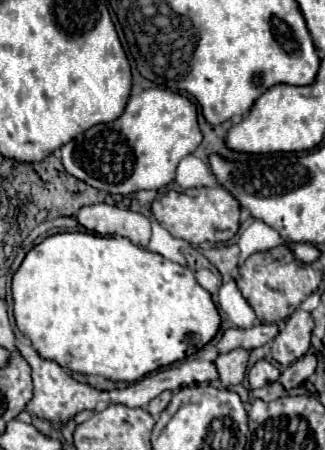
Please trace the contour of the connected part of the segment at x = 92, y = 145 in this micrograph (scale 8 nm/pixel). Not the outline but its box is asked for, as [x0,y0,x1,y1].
[62,89,202,195]

